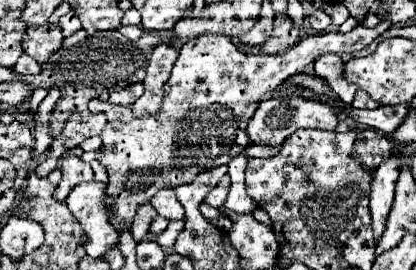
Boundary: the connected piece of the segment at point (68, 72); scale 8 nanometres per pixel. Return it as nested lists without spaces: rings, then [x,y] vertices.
[[[78,31],[64,39],[62,47],[42,65],[42,71],[38,75],[26,75],[26,83],[34,87],[42,87],[50,91],[52,87],[58,87],[62,97],[54,105],[54,117],[50,121],[50,133],[52,137],[58,133],[58,113],[80,113],[90,115],[88,103],[96,97],[100,97],[104,91],[120,91],[128,85],[140,83],[146,77],[148,61],[152,55],[152,49],[160,43],[158,33],[144,33],[138,41],[126,39],[120,31],[106,31],[106,33],[94,33],[88,35],[86,31]]]

